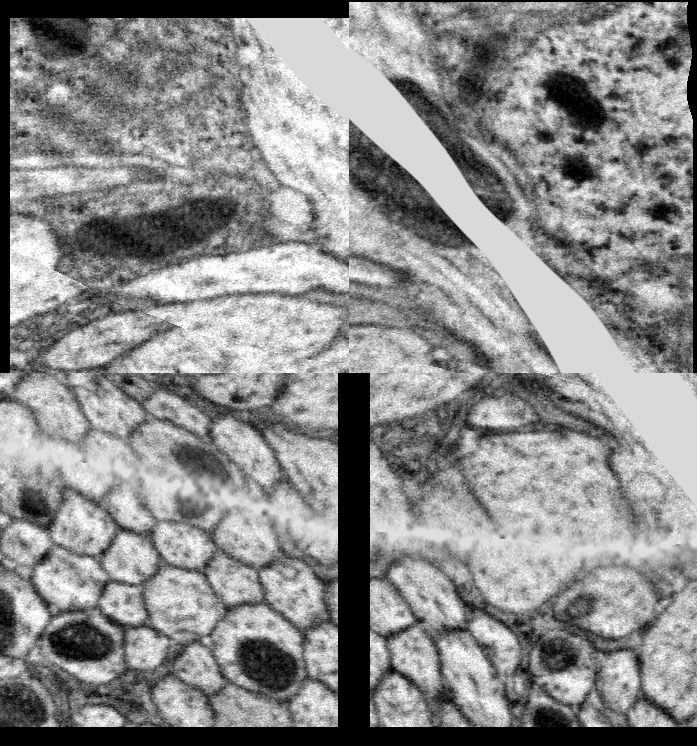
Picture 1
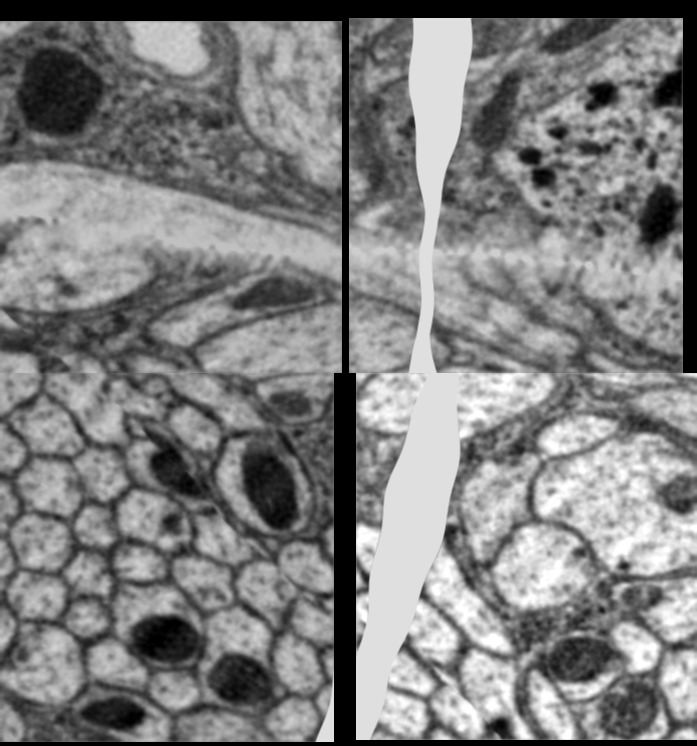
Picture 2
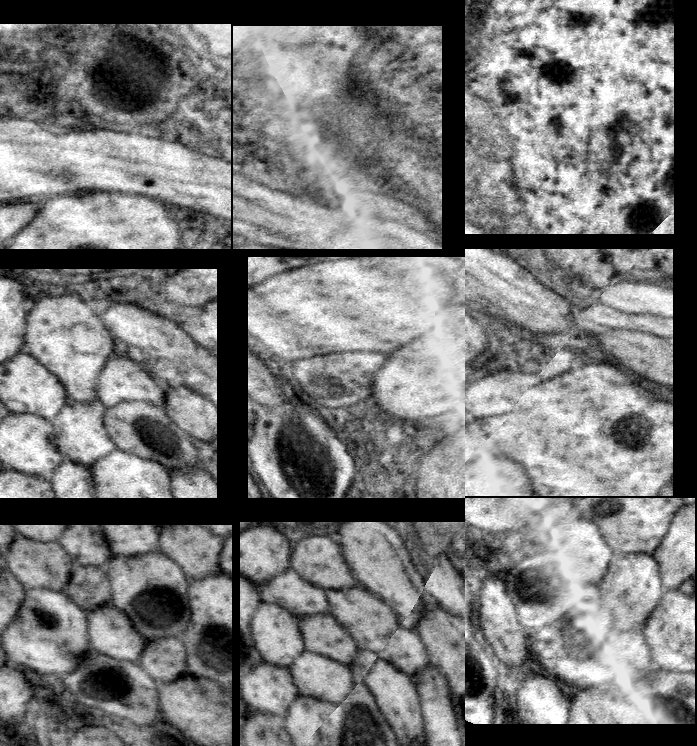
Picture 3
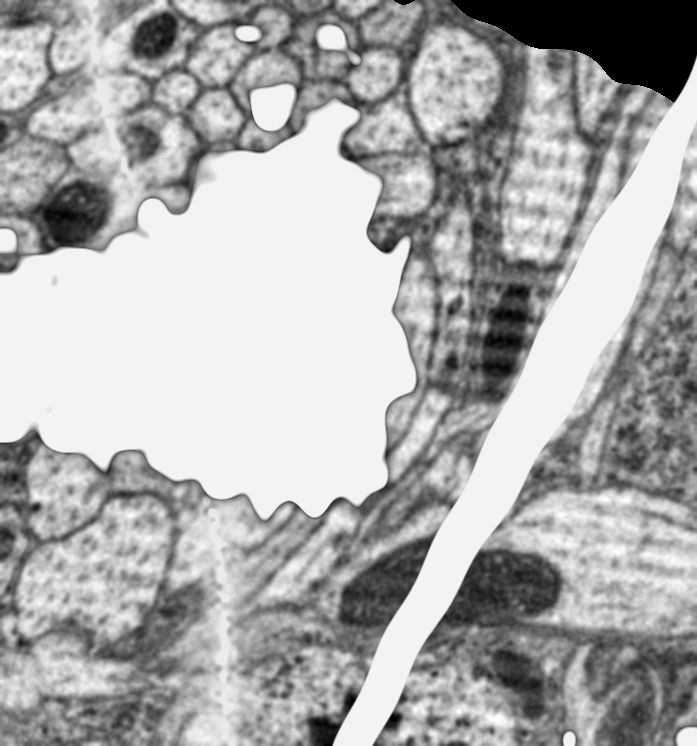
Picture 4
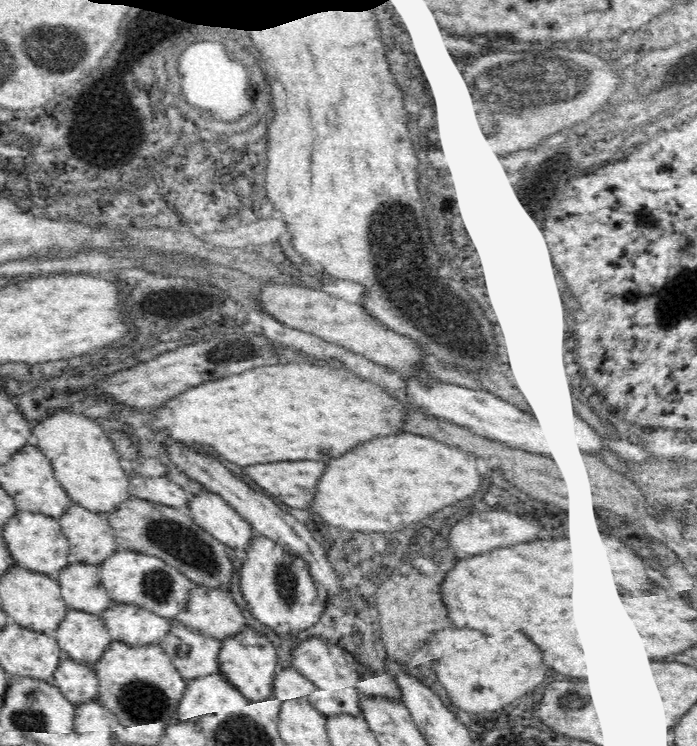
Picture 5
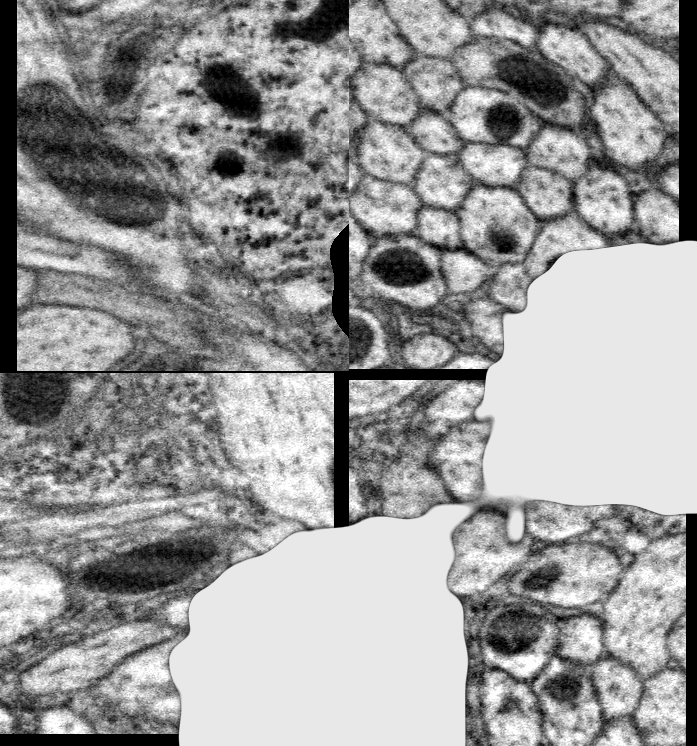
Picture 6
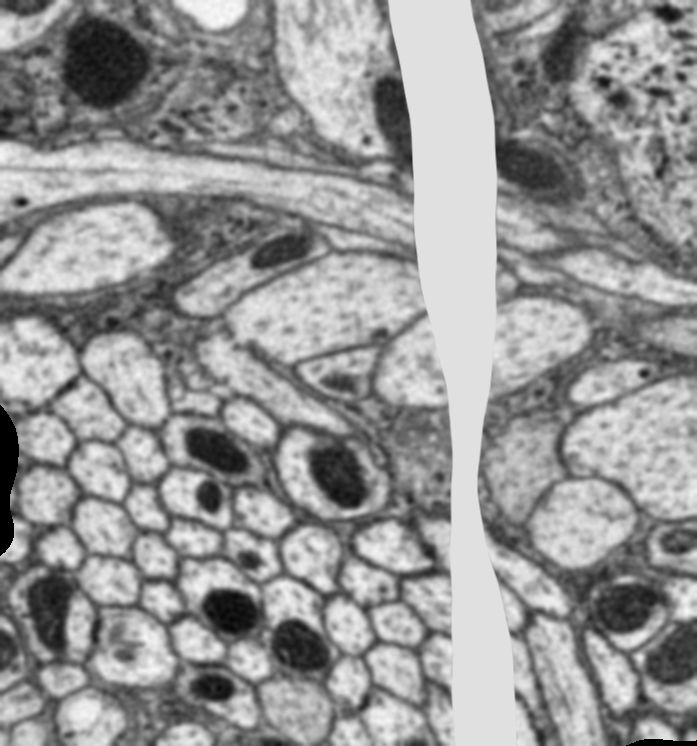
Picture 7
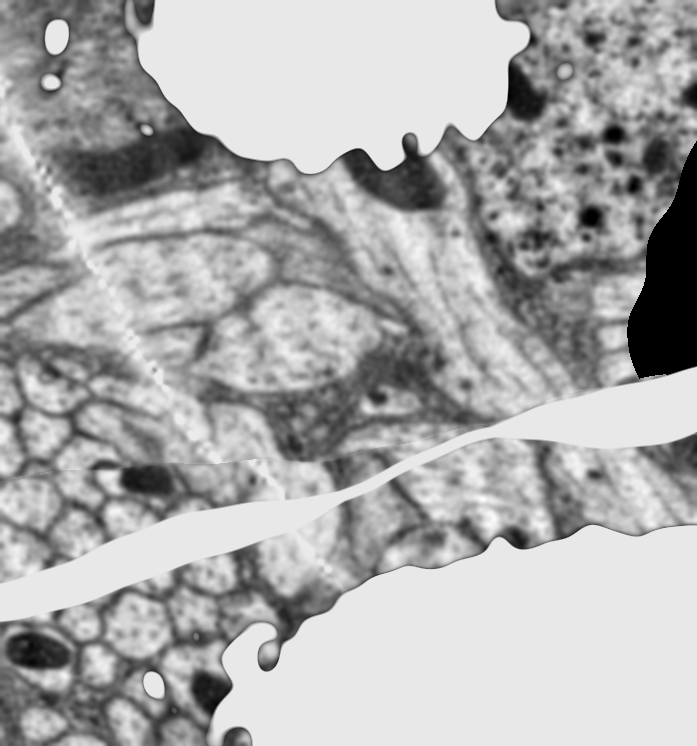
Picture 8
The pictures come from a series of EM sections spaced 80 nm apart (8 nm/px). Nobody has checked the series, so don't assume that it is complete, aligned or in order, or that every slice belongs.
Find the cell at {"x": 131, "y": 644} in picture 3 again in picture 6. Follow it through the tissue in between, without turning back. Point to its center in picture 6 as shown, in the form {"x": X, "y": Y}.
{"x": 464, "y": 274}

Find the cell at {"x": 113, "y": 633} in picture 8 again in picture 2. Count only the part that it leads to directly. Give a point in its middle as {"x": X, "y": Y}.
{"x": 156, "y": 618}

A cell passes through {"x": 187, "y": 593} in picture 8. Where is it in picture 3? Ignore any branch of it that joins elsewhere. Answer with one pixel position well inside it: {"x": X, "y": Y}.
{"x": 197, "y": 552}

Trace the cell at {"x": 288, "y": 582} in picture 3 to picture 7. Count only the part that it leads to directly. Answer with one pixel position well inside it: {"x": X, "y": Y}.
{"x": 369, "y": 586}

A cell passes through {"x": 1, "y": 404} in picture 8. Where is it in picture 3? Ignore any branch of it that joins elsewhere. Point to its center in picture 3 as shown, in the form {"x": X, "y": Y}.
{"x": 24, "y": 386}

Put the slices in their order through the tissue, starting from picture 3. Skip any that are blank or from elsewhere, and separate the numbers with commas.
3, 2, 7, 5, 4, 6, 1, 8

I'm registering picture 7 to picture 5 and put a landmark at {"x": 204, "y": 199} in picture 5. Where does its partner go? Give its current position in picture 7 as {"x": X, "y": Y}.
{"x": 216, "y": 107}

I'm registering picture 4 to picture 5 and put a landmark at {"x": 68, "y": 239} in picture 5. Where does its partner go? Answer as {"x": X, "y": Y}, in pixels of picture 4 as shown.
{"x": 658, "y": 282}

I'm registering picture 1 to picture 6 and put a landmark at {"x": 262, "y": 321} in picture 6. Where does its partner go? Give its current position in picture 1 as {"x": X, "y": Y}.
{"x": 610, "y": 320}

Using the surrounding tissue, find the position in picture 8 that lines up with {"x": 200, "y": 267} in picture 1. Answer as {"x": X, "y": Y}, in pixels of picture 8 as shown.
{"x": 161, "y": 202}

